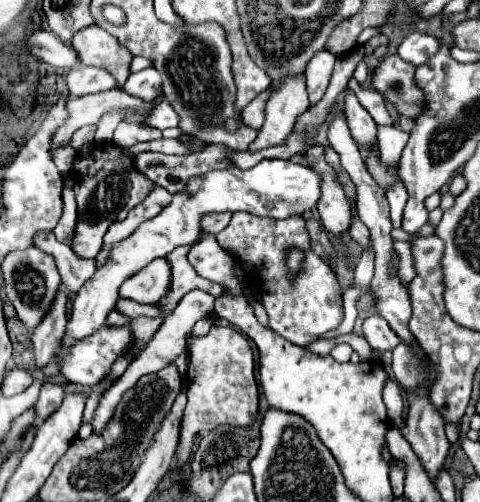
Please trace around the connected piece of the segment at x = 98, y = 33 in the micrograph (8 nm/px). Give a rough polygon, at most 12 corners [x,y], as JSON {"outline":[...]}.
{"outline":[[98,25],[70,45],[82,65],[106,69],[122,87],[132,55]]}

